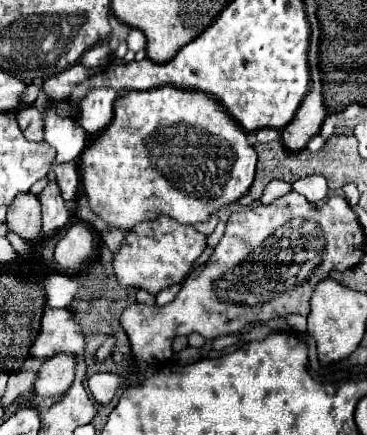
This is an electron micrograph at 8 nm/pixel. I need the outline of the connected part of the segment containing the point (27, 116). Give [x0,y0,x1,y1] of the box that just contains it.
[18,105,44,141]

